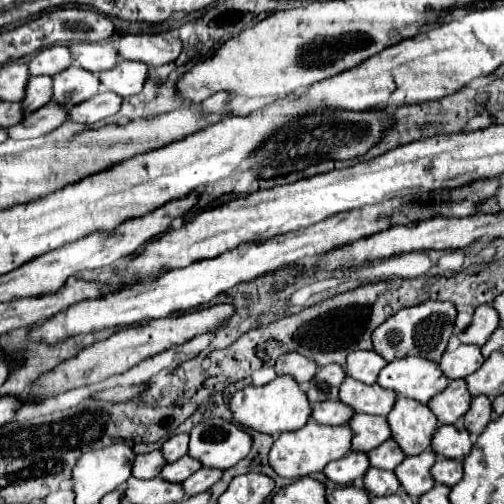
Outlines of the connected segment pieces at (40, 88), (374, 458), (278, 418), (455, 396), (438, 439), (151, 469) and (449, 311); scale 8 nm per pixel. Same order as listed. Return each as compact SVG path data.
M37 76L37 78L29 78L27 86L25 86L25 98L21 100L21 104L25 106L25 112L33 112L41 106L45 106L51 100L51 78L45 76Z
M385 440L379 448L373 448L369 454L369 466L379 470L395 470L395 466L405 458L393 440Z
M277 376L265 386L245 386L243 390L237 390L233 398L229 400L229 410L233 414L233 422L237 422L243 428L251 428L263 434L275 436L277 432L291 432L299 430L307 424L311 406L307 402L305 392L299 388L299 384L289 376Z
M451 380L441 394L427 402L427 406L441 424L455 424L471 406L465 380Z
M439 426L431 438L431 450L437 456L445 456L451 460L463 460L469 454L473 442L469 432L457 426Z
M159 450L149 452L149 454L139 454L133 460L133 478L139 478L139 480L155 478L159 476L163 466L165 466L165 458L161 456Z
M435 300L423 302L413 308L403 308L373 330L373 336L371 336L373 350L381 354L387 362L393 362L405 356L417 356L431 362L439 362L441 354L445 352L447 340L453 334L455 314L457 310L451 302L435 302Z

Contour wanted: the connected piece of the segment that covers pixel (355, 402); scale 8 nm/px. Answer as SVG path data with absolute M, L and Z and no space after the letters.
M349 376L339 388L339 402L361 414L387 416L395 398L397 394L393 394L393 390L385 390L379 384L363 384Z

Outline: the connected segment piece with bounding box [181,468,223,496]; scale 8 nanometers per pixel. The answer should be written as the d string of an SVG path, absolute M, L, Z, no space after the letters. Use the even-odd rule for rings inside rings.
M201 468L197 470L189 480L185 480L181 486L185 490L187 496L193 496L193 494L199 494L199 492L205 492L209 490L219 478L221 478L221 470L209 470L209 468Z

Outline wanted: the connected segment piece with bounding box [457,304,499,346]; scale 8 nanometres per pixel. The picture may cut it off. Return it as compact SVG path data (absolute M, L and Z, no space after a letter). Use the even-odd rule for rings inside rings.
M481 304L481 306L475 308L471 324L461 334L457 334L457 338L463 344L483 346L487 342L487 338L495 332L497 326L499 326L499 314L491 306Z

